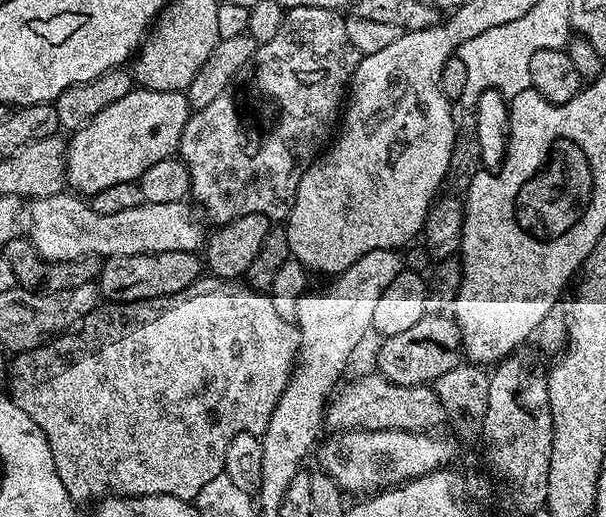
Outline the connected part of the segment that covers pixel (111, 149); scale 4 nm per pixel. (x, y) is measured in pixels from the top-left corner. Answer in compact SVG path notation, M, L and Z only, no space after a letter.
M133 87L67 138L64 155L67 184L77 194L91 195L114 187L114 183L139 182L146 167L162 163L162 159L179 150L189 116L188 98L183 92Z

